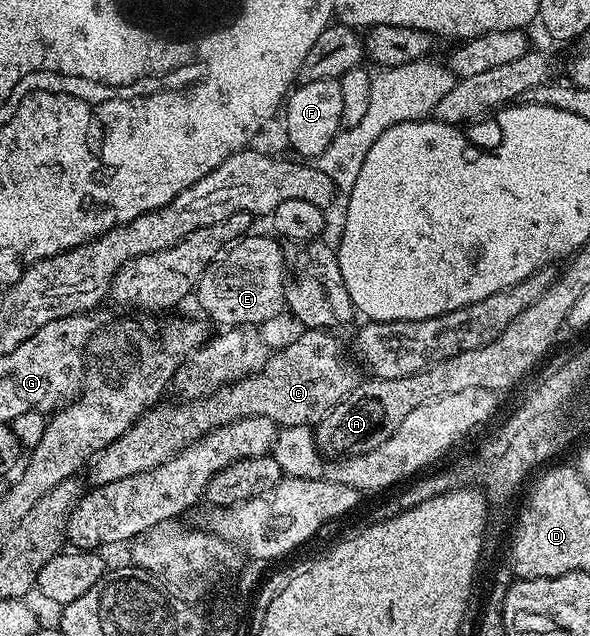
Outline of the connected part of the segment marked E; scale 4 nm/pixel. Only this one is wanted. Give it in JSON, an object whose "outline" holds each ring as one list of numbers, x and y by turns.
{"outline":[[248,234,242,240,236,240,220,259,207,267,205,274,201,274,197,297,203,307,202,315,208,321,223,324,219,326,251,326,247,324,263,324,284,311,285,252,283,256,278,239,255,235]]}

